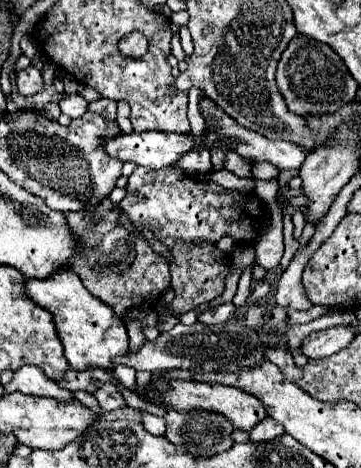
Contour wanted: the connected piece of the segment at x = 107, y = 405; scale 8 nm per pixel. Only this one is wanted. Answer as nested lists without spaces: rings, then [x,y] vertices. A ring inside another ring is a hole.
[[[105,384],[105,386],[101,386],[99,390],[97,390],[97,394],[93,394],[95,398],[97,398],[97,402],[99,402],[99,406],[103,408],[103,410],[115,410],[115,408],[119,408],[119,406],[125,406],[125,400],[123,400],[123,396],[117,392],[117,388],[113,386],[113,384]]]

